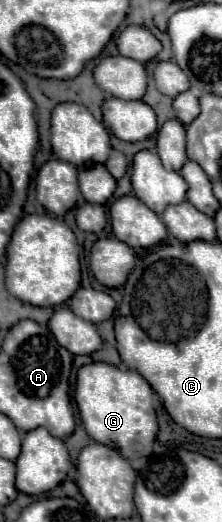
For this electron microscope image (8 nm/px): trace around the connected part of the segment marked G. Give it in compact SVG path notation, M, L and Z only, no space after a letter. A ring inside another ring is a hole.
M92 362L78 370L74 400L86 432L100 444L114 442L120 454L128 460L152 454L152 442L158 432L152 398L154 392L150 384L138 372L110 366L106 362Z

